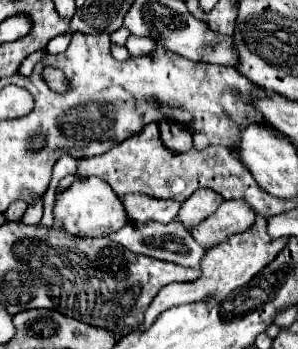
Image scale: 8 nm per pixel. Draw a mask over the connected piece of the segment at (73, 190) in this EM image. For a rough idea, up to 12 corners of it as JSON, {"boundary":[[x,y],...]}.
{"boundary":[[99,177],[57,197],[57,225],[77,237],[111,235],[129,221]]}

